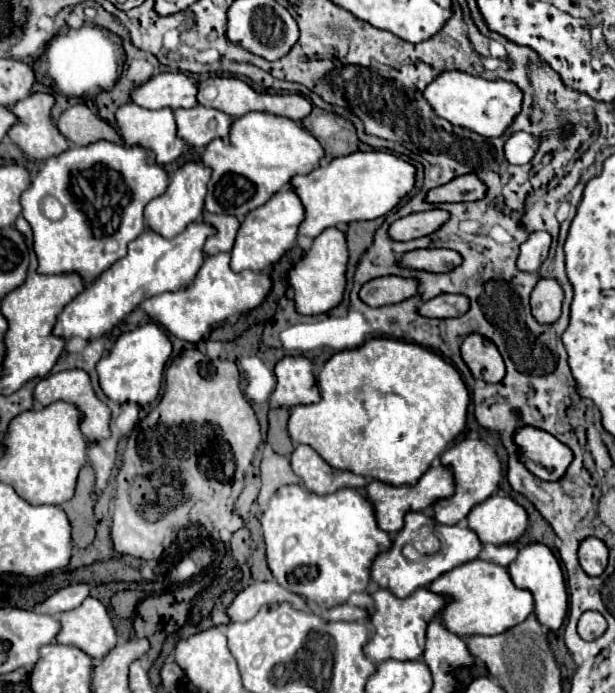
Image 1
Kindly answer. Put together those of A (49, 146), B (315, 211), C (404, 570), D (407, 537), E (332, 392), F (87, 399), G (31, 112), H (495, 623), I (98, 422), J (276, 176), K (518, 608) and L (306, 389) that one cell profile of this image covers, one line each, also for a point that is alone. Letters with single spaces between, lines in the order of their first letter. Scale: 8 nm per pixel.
A G
B
C D
E
F I
H K
J
L

